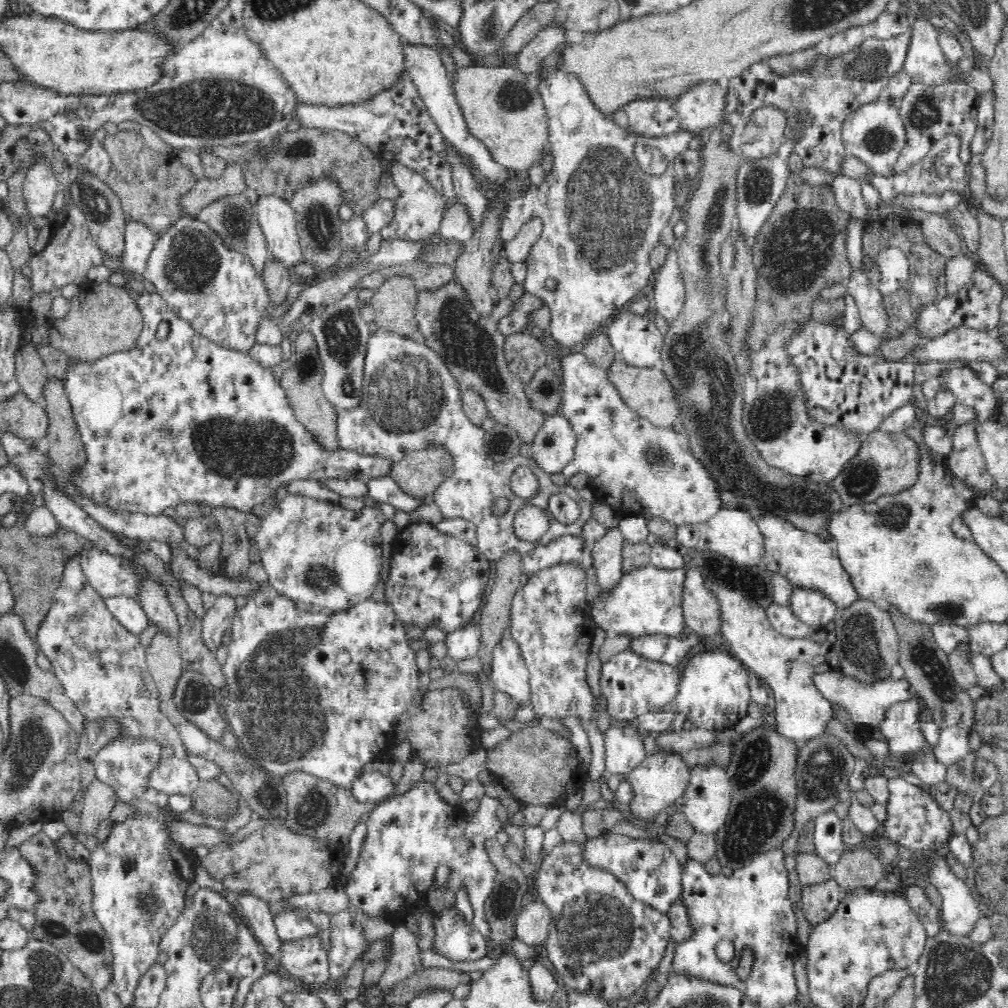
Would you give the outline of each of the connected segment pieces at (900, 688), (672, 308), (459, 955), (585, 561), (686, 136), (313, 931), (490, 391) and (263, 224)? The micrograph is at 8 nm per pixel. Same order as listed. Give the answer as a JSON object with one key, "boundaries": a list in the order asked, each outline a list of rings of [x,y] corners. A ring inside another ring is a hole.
{"boundaries":[[[[832,670],[816,672],[812,676],[812,685],[816,687],[818,693],[822,693],[822,696],[826,700],[842,706],[850,715],[850,724],[856,728],[868,726],[879,729],[892,706],[909,700],[908,688],[910,686],[905,678],[897,680],[890,677],[880,683],[862,685],[856,683],[852,678],[846,677],[836,670]]],[[[675,247],[669,248],[653,287],[656,311],[662,315],[664,320],[669,322],[674,320],[683,312],[686,297],[686,285]]],[[[442,909],[434,920],[433,950],[454,962],[480,960],[491,955],[486,937],[466,925],[453,909]]],[[[564,535],[546,545],[538,545],[521,555],[523,572],[528,576],[560,563],[575,564],[582,570],[593,566],[591,547],[582,536]]],[[[560,65],[554,70],[544,70],[541,66],[538,67],[535,72],[540,74],[540,81],[535,83],[539,93],[542,95],[544,106],[548,115],[550,136],[548,136],[549,146],[551,148],[550,154],[554,159],[554,166],[552,172],[547,176],[547,178],[540,184],[540,186],[531,187],[528,192],[516,200],[507,200],[504,204],[504,210],[499,213],[498,218],[498,237],[502,244],[506,244],[513,240],[517,234],[522,231],[522,228],[533,219],[540,219],[542,223],[543,230],[542,234],[529,252],[527,260],[525,262],[527,268],[527,275],[525,282],[523,284],[524,290],[530,295],[542,299],[542,302],[550,309],[552,313],[551,322],[549,324],[550,335],[554,338],[554,341],[560,348],[573,348],[578,343],[580,343],[586,336],[591,335],[594,332],[601,332],[606,329],[607,325],[612,322],[614,317],[616,317],[622,310],[624,310],[630,303],[642,296],[642,292],[650,286],[650,279],[653,276],[653,269],[649,263],[649,251],[658,244],[661,231],[668,225],[668,221],[672,216],[674,206],[676,206],[676,193],[678,192],[676,187],[675,169],[674,164],[678,154],[684,152],[687,148],[695,145],[695,141],[692,138],[690,132],[676,132],[676,134],[670,134],[670,136],[660,137],[652,139],[651,144],[658,146],[657,148],[664,153],[665,158],[668,161],[669,166],[667,167],[667,172],[662,175],[650,175],[640,171],[636,164],[636,159],[634,159],[634,154],[632,152],[631,146],[634,143],[646,142],[646,138],[642,140],[640,134],[632,132],[630,129],[625,130],[620,128],[614,121],[612,115],[602,113],[598,107],[594,104],[594,101],[590,99],[584,83],[578,79],[578,75],[560,69]],[[552,278],[556,280],[556,288],[553,290],[548,290],[544,284],[546,280]]],[[[285,909],[274,918],[278,935],[284,942],[302,942],[308,938],[320,938],[322,930],[312,921],[304,921],[291,909]]],[[[453,280],[436,292],[419,292],[415,317],[419,331],[424,336],[424,343],[438,353],[457,382],[460,392],[477,392],[482,397],[486,412],[496,423],[513,427],[523,443],[532,444],[546,416],[531,407],[523,390],[524,384],[511,374],[503,356],[504,334],[488,336],[482,332],[482,326],[478,324],[480,315],[474,313],[464,292]]],[[[266,196],[258,199],[254,209],[270,257],[293,270],[303,261],[303,254],[291,204],[278,197]]]]}

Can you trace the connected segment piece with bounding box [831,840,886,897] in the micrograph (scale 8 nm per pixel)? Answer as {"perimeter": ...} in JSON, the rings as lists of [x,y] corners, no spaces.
{"perimeter":[[[871,840],[856,852],[844,851],[838,862],[832,866],[831,878],[840,887],[842,897],[854,890],[860,890],[861,887],[872,889],[886,877],[880,860],[870,854],[870,845],[873,845]]]}

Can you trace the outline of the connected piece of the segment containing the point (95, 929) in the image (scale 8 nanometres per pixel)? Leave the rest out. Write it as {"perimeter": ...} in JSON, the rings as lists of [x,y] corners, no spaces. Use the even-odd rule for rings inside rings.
{"perimeter":[[[43,830],[30,836],[20,846],[22,855],[38,869],[40,902],[32,910],[35,918],[30,938],[45,940],[59,948],[81,972],[94,991],[110,988],[113,976],[113,951],[109,937],[97,920],[91,907],[91,870],[87,861],[57,858],[48,834]]]}

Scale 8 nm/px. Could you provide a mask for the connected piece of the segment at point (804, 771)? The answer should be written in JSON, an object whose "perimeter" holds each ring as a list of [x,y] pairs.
{"perimeter":[[[828,733],[816,735],[813,742],[809,744],[797,743],[796,747],[794,781],[796,781],[798,794],[795,800],[791,834],[781,845],[786,856],[795,853],[799,832],[808,820],[814,820],[818,815],[833,809],[835,804],[847,798],[850,780],[854,780],[854,762],[856,762],[852,752],[848,750],[846,742],[842,742],[838,736]]]}

